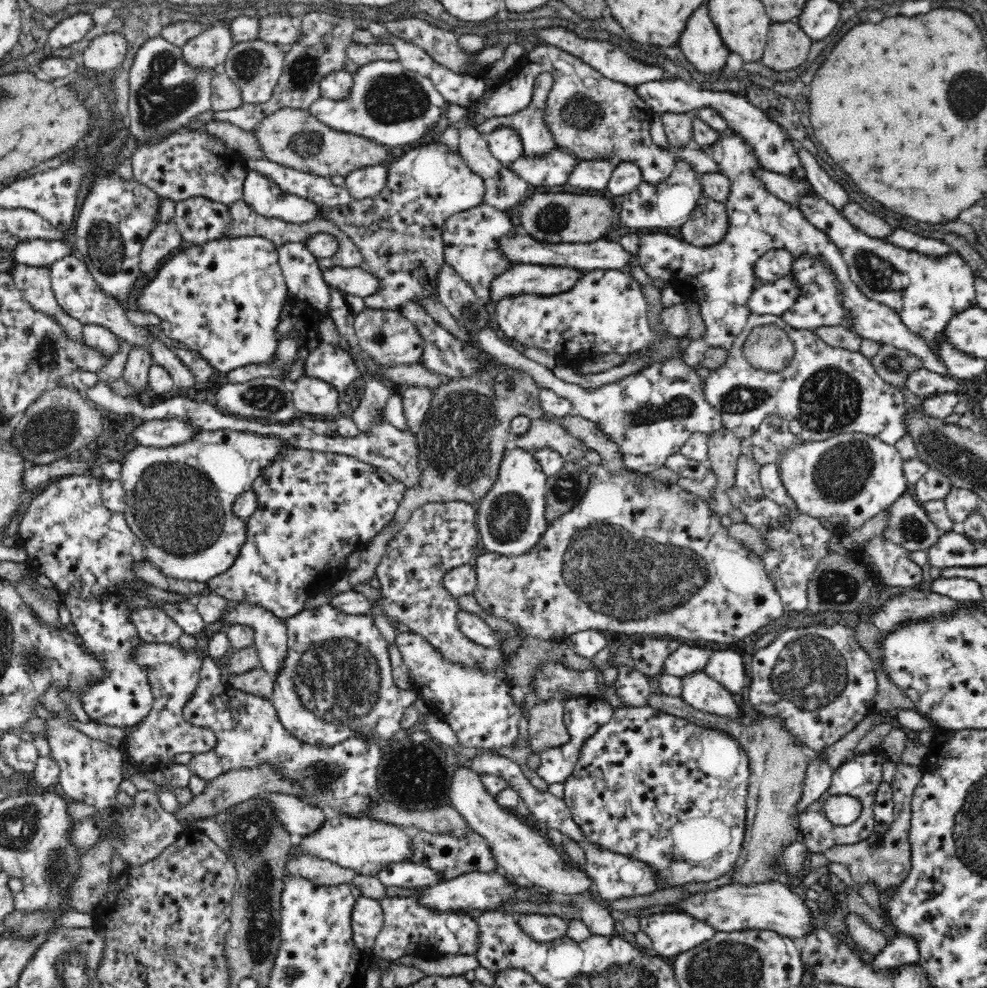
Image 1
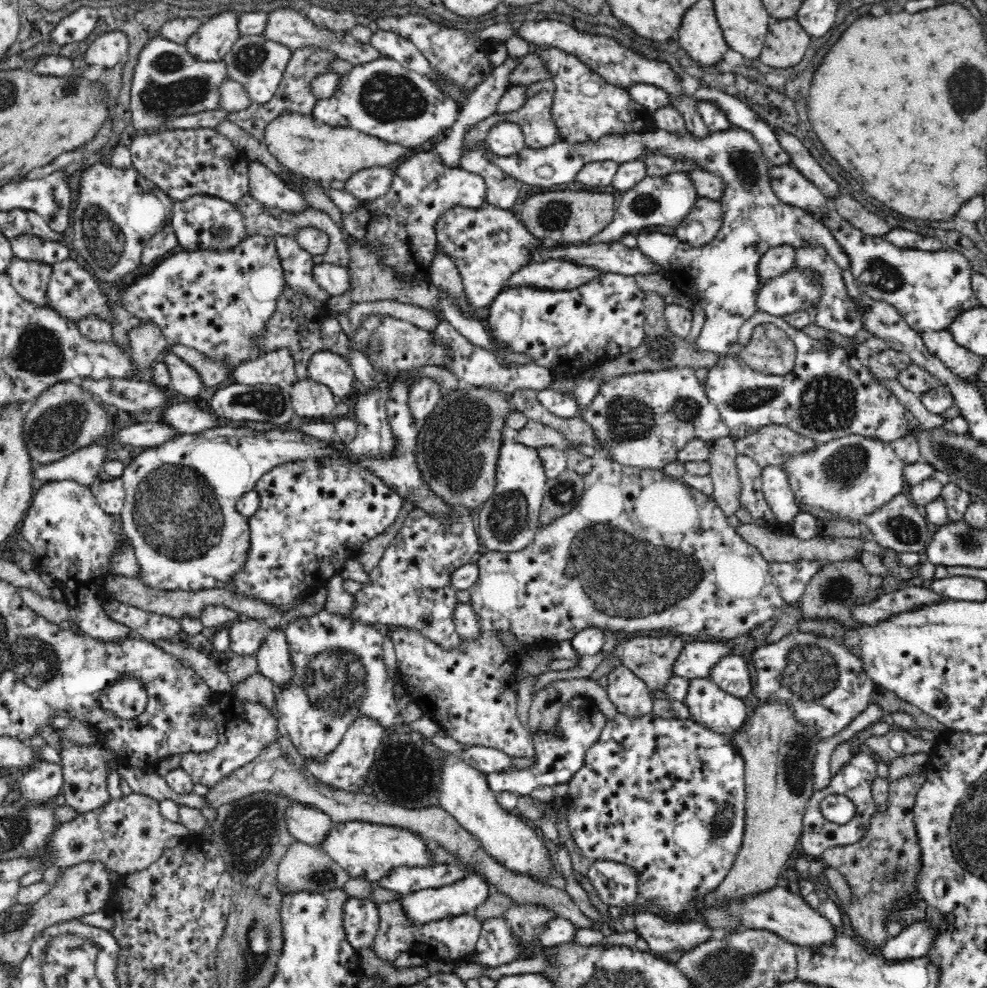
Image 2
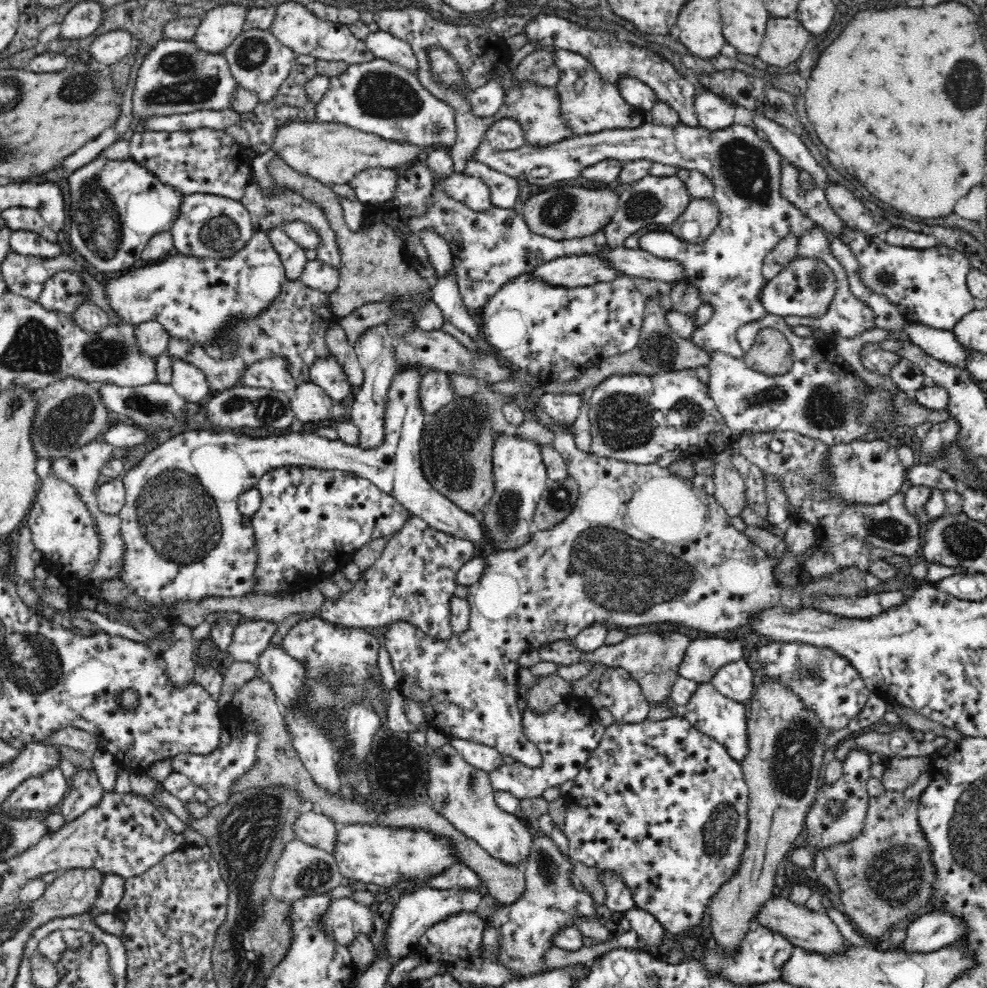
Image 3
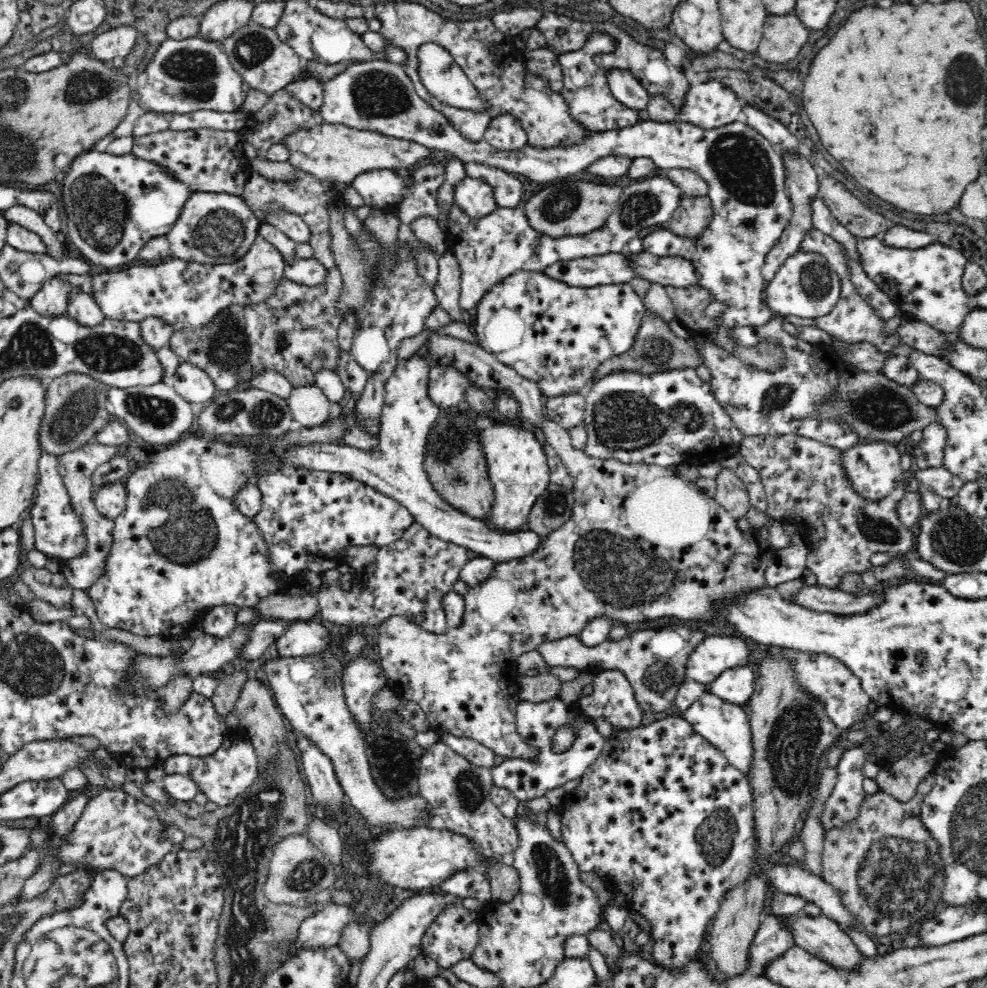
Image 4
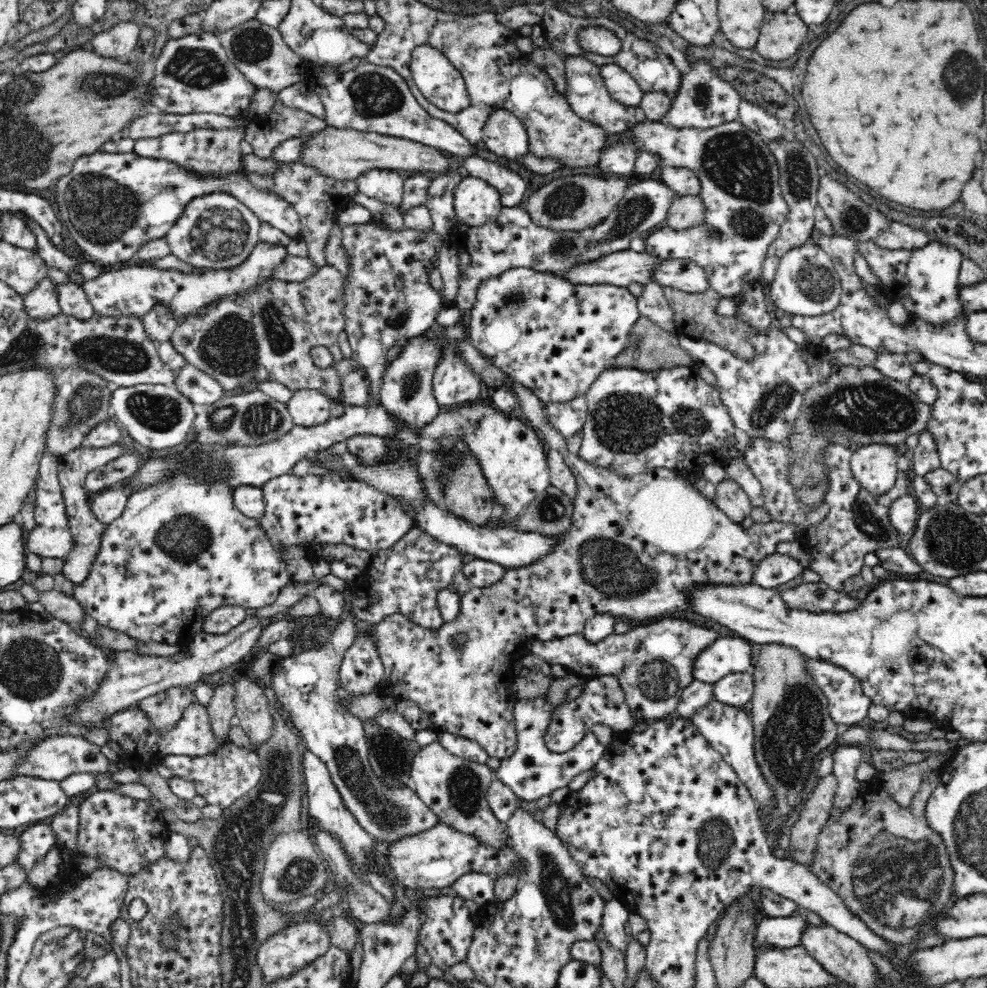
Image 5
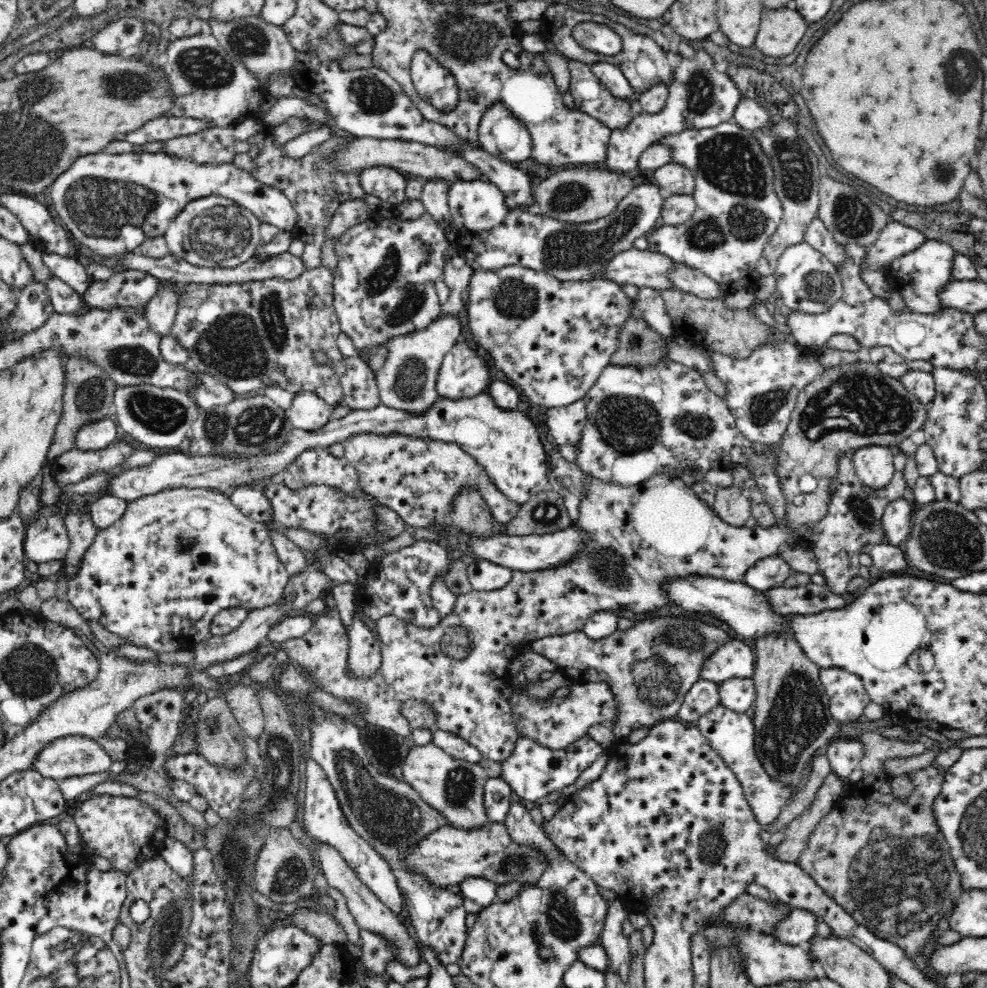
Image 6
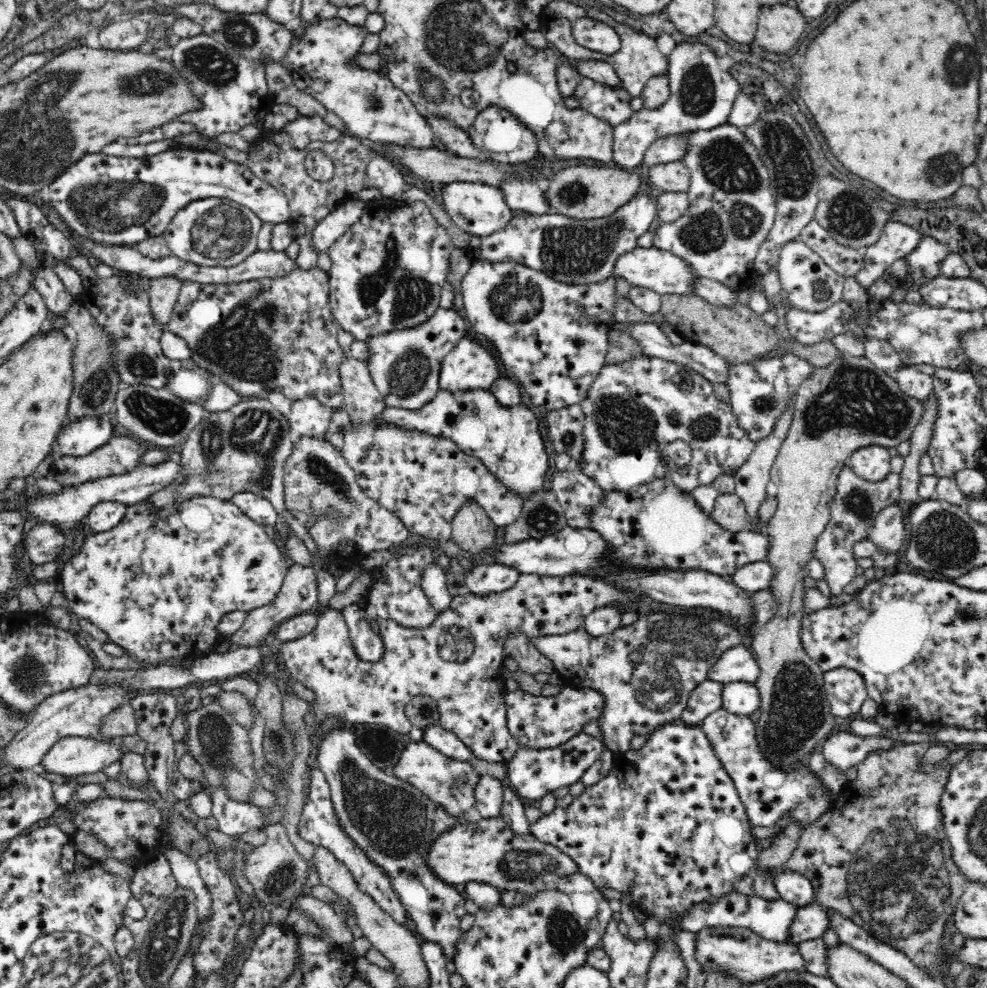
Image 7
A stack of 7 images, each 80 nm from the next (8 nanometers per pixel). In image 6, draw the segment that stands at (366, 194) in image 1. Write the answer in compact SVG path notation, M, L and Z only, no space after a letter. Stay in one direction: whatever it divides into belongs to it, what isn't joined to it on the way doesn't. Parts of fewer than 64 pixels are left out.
M384 165L362 169L360 182L368 195L393 206L406 200L406 178L396 169Z

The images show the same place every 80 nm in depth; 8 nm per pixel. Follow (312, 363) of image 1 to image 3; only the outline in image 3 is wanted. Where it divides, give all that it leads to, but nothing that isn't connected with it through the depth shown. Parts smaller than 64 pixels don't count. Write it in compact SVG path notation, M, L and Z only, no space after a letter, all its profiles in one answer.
M335 357L318 359L310 367L311 381L324 389L324 392L333 400L340 402L352 390L352 385L346 380L346 373Z

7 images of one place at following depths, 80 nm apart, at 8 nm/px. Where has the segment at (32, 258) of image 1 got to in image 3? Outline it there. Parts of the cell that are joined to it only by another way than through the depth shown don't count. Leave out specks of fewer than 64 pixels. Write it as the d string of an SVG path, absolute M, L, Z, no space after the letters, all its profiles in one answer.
M12 230L9 245L14 252L24 255L41 256L42 258L64 255L58 243L52 244L43 236L30 231Z

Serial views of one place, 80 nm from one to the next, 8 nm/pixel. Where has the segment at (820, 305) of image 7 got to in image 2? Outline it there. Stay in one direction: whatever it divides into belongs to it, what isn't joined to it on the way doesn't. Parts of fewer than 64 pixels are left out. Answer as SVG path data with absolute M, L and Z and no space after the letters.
M794 266L768 280L757 292L759 310L772 316L786 316L818 306L823 295L821 274Z

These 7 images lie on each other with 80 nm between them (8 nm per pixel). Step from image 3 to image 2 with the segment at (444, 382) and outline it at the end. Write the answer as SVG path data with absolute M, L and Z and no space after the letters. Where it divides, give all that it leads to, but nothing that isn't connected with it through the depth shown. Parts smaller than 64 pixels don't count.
M433 378L415 379L409 386L409 405L418 423L423 423L434 407L442 400L445 392Z

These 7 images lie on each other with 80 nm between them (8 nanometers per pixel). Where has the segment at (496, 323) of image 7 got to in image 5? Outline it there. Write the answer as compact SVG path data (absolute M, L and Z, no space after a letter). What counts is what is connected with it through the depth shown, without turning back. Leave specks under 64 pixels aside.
M512 268L478 284L474 306L470 308L468 340L502 373L549 405L584 396L599 374L610 368L611 358L626 348L630 329L639 317L637 298L626 287L574 284L552 273Z

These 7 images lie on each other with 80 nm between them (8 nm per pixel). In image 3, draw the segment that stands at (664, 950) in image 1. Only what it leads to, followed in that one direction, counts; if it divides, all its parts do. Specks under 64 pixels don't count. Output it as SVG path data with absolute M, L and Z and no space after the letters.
M632 907L625 911L623 916L629 920L632 930L637 932L637 936L645 940L646 949L655 952L657 947L666 940L666 933L664 933L662 925L650 913Z

